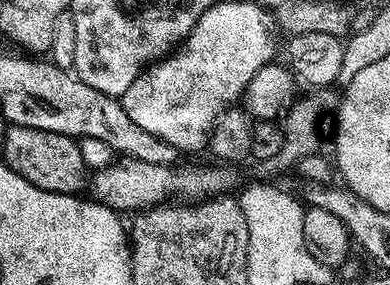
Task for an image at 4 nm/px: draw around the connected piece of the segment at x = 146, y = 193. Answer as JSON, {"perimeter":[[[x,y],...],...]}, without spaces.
{"perimeter":[[[131,159],[121,160],[119,165],[114,165],[111,169],[95,170],[90,181],[91,196],[108,209],[143,211],[165,202],[171,198],[168,197],[171,193],[176,193],[179,189],[184,193],[196,193],[201,189],[204,192],[201,194],[204,195],[220,195],[225,192],[224,177],[216,171],[204,171],[201,174],[184,171],[180,174],[167,165],[154,165]]]}

